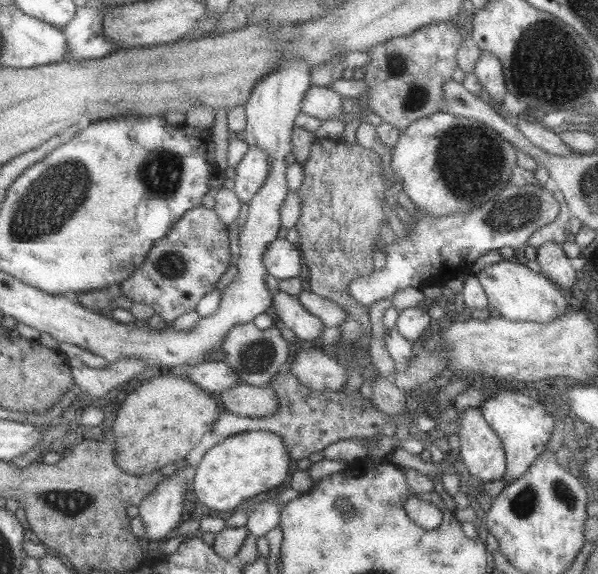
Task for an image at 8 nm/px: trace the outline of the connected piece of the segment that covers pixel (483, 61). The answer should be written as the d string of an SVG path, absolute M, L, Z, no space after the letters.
M480 51L473 73L490 98L498 104L502 103L506 87L501 62L493 54Z

